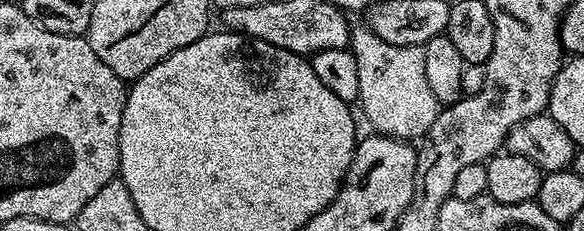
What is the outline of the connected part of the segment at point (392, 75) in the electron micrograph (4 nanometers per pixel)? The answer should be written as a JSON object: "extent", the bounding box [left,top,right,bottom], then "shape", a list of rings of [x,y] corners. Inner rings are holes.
{"extent":[350,22,441,140],"shape":[[[365,22],[350,28],[350,49],[357,58],[359,105],[377,133],[395,139],[416,140],[423,137],[436,120],[441,105],[425,77],[424,46],[392,46],[372,32]]]}

